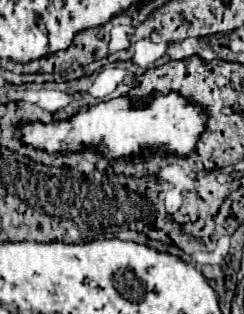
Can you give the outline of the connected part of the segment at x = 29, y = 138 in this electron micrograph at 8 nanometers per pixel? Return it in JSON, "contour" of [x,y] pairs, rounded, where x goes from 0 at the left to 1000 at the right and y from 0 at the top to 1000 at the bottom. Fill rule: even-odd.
{"contour":[[[639,296],[631,322],[590,347],[557,347],[525,309],[492,309],[369,341],[344,360],[295,366],[270,385],[205,398],[180,392],[107,398],[90,404],[90,449],[156,475],[189,475],[205,487],[238,481],[287,487],[328,481],[336,462],[377,462],[451,506],[484,506],[500,494],[549,494],[566,481],[615,487],[615,475],[639,475],[648,462],[680,462],[680,475],[721,494],[762,494],[779,475],[795,475],[820,424],[836,417],[836,392],[844,392],[836,360],[730,296],[689,303]]]}

